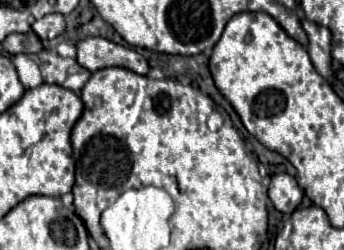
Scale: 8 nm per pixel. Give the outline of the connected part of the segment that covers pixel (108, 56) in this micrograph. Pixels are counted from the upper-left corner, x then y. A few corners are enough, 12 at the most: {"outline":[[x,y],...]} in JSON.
{"outline":[[99,36],[77,42],[77,62],[89,72],[121,66],[149,72],[141,54]]}

